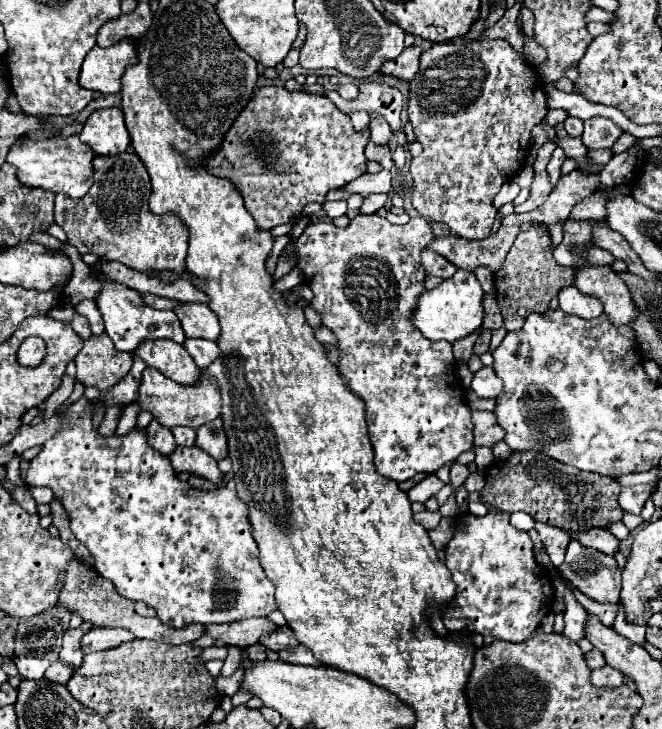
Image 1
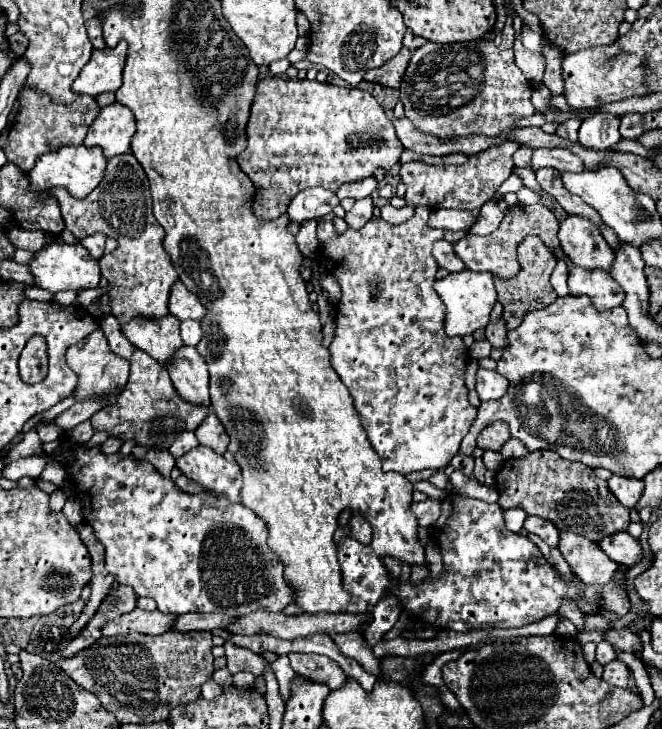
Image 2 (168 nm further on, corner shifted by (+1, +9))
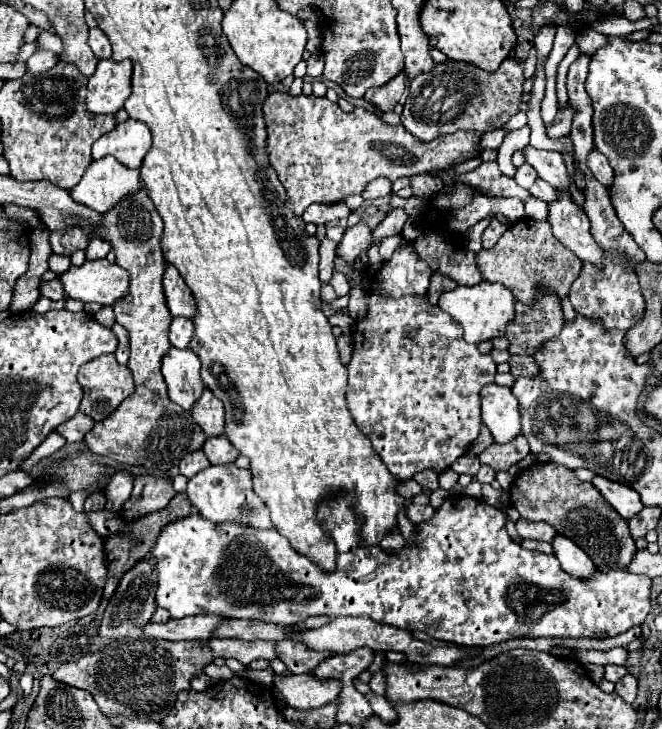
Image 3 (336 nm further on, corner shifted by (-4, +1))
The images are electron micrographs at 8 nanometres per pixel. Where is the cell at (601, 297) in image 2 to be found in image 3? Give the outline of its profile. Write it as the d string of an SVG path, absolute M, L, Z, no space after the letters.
M603 254L603 268L583 262L583 268L571 286L569 300L577 310L577 314L583 314L585 318L601 320L605 330L613 330L613 328L629 330L645 314L645 300L639 290L637 274L633 270L627 270L627 266L623 266L619 254L613 260L607 258L607 254Z

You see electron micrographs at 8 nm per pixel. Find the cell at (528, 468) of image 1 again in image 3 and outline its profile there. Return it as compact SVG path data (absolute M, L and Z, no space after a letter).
M535 462L531 468L519 472L509 490L511 506L531 522L547 522L559 534L573 540L589 554L599 572L609 568L627 568L635 556L635 540L629 534L627 520L623 520L609 502L599 494L591 482L581 482L575 474L559 464Z

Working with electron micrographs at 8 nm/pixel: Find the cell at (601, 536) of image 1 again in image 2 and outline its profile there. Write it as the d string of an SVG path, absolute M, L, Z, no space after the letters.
M618 532L612 534L610 538L602 538L602 542L598 542L598 546L618 564L624 566L632 566L640 560L642 552L640 552L640 544L636 542L636 538L632 538L628 532Z

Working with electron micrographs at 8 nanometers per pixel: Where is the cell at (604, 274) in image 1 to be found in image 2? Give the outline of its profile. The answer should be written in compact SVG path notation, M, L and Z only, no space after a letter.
M570 214L560 222L558 240L564 254L576 266L582 266L586 270L600 268L604 272L610 272L616 254L600 234L598 226L590 220Z

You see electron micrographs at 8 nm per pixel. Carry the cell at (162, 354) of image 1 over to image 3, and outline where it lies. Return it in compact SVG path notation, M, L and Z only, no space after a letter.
M205 390L203 396L191 410L193 420L203 428L205 436L221 436L225 434L225 410L223 402L219 402L211 390Z

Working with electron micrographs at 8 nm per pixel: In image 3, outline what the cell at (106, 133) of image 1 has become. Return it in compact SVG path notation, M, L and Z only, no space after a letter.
M139 120L117 124L93 144L93 160L115 156L127 168L141 168L143 156L151 148L151 132Z

